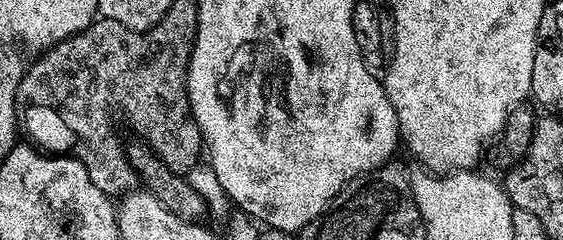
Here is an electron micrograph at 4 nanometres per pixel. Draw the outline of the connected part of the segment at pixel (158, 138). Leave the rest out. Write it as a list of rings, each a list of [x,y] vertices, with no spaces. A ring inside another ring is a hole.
[[[97,18],[85,32],[63,40],[61,44],[47,49],[35,62],[29,63],[28,71],[18,86],[16,114],[22,121],[23,131],[24,128],[28,131],[27,139],[45,153],[75,156],[82,166],[86,166],[90,182],[94,182],[94,186],[98,186],[98,190],[110,198],[123,197],[138,184],[138,172],[129,163],[125,145],[120,145],[116,128],[112,125],[112,111],[119,104],[124,104],[128,111],[128,120],[140,135],[137,137],[159,156],[171,172],[187,173],[196,167],[202,156],[200,127],[188,97],[188,60],[192,56],[192,47],[189,44],[176,44],[176,56],[168,60],[168,56],[164,56],[168,48],[164,48],[164,40],[160,40],[160,28],[164,28],[164,24],[158,21],[149,32],[135,32],[122,26],[122,22]],[[44,103],[48,103],[48,116],[52,120],[35,120],[40,112],[40,104]]]

